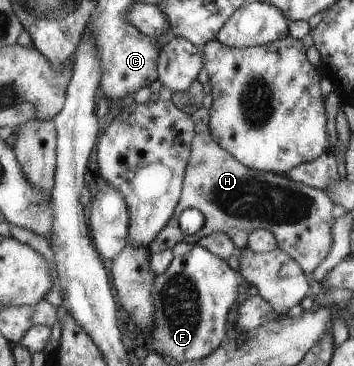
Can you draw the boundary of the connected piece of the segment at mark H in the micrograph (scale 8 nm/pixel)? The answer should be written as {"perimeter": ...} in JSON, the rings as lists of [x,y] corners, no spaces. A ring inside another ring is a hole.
{"perimeter":[[[203,107],[191,115],[195,125],[190,155],[188,157],[182,188],[167,223],[148,243],[149,253],[171,249],[172,245],[184,241],[194,245],[199,238],[213,232],[226,233],[230,238],[233,231],[247,233],[261,228],[270,231],[281,251],[292,257],[304,273],[312,272],[327,255],[331,240],[331,225],[338,210],[323,190],[294,182],[284,174],[259,171],[244,166],[218,142],[213,141],[210,129],[210,113]],[[191,208],[201,212],[203,225],[192,234],[185,235],[177,227],[181,211]]]}

